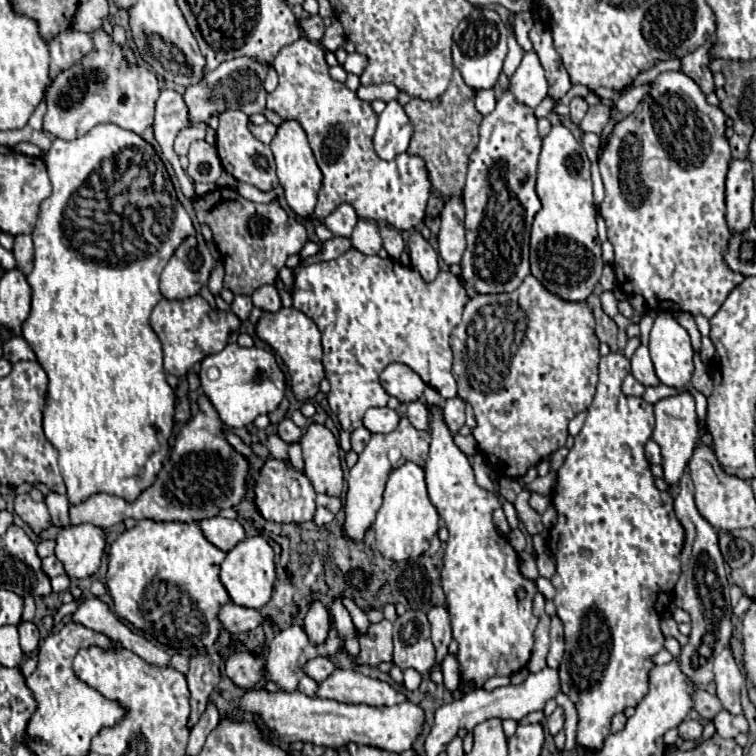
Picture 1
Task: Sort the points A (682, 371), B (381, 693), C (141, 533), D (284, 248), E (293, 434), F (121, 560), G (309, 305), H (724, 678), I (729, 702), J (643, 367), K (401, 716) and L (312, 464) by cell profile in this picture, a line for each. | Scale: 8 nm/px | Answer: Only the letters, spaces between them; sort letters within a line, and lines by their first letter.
A
B
C F
D
E
G
H I
J
K
L

